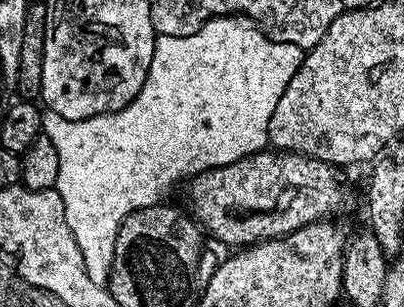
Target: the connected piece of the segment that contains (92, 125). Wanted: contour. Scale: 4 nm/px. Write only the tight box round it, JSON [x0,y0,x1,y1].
[42,16,304,287]

